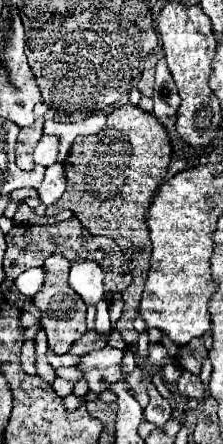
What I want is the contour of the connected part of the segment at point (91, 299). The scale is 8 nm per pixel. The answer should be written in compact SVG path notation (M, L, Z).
M77 260L71 266L69 284L87 306L97 306L103 300L103 270L93 260Z

